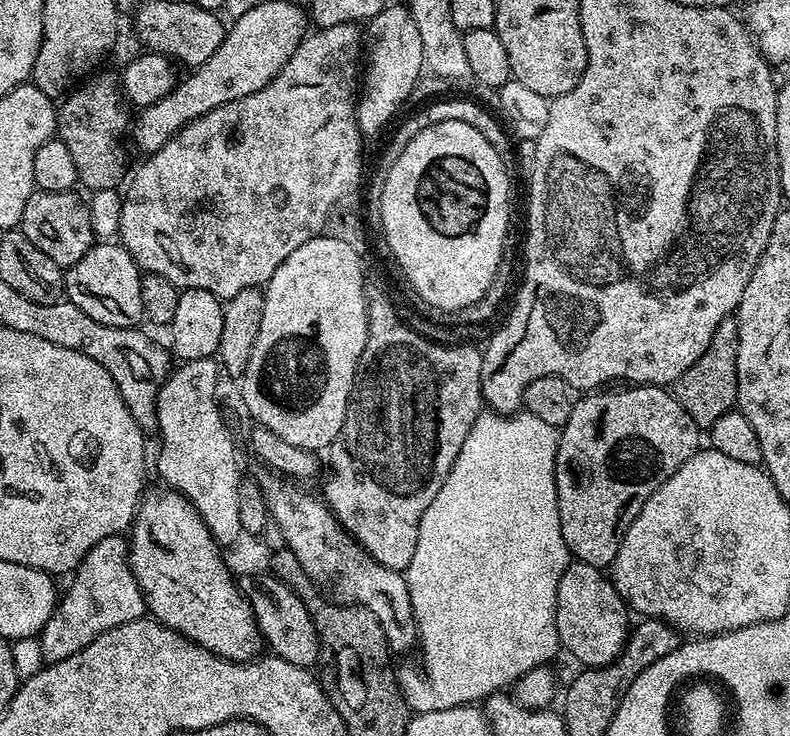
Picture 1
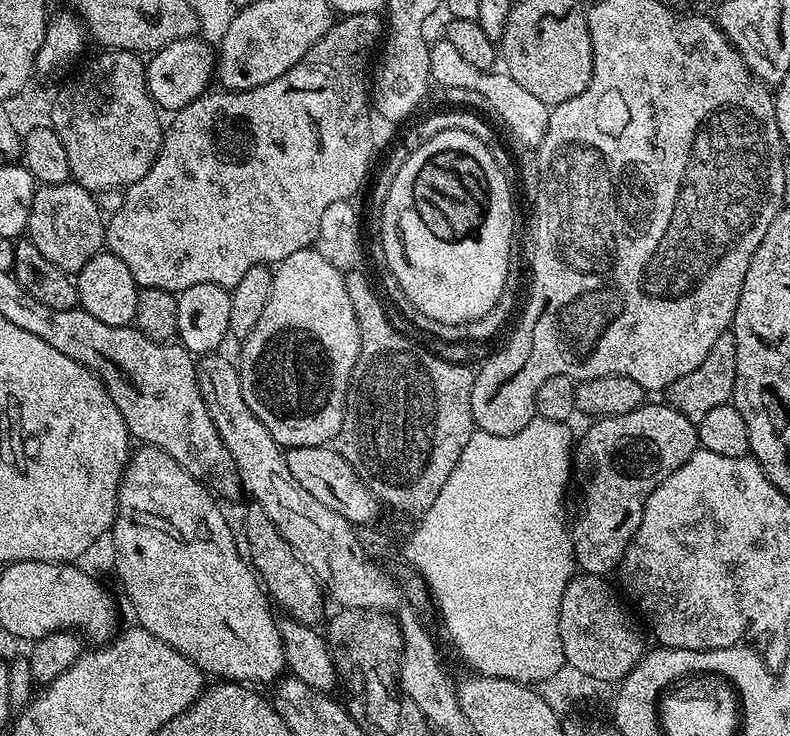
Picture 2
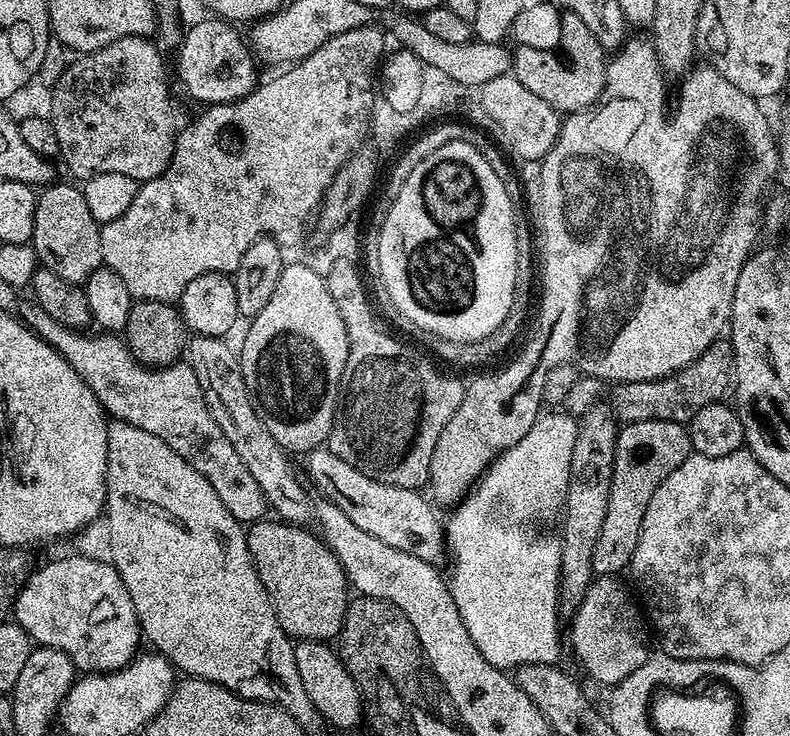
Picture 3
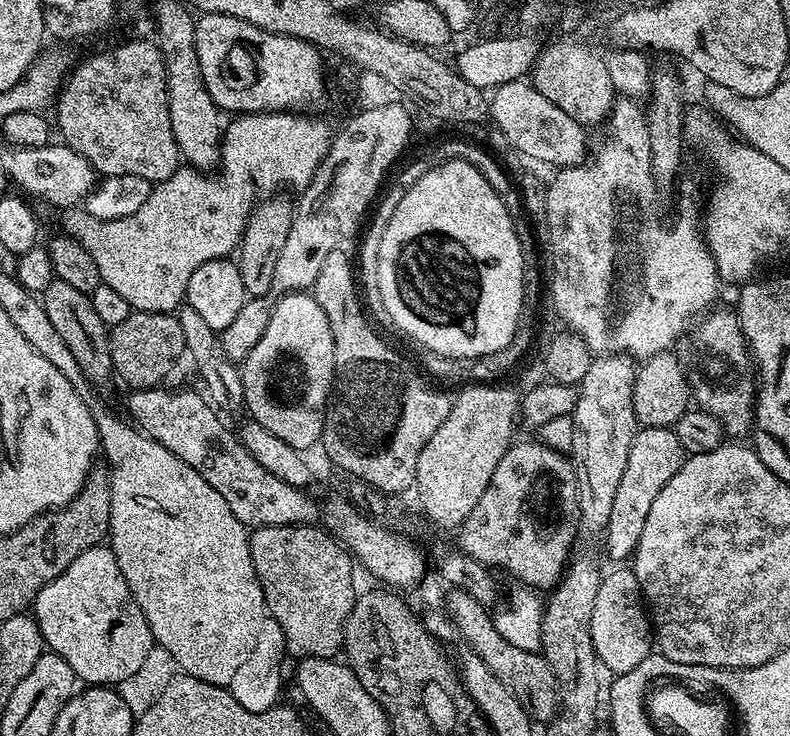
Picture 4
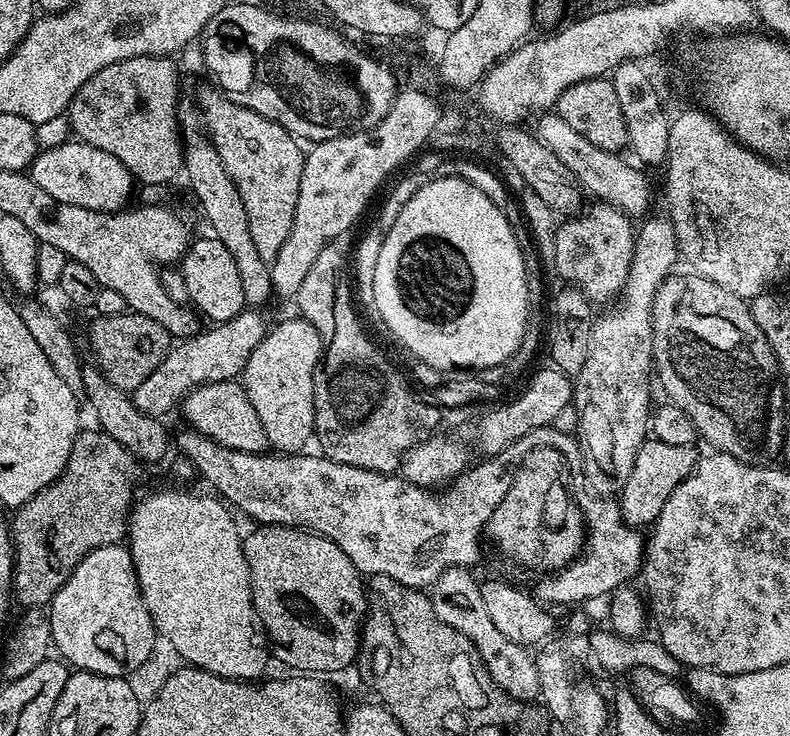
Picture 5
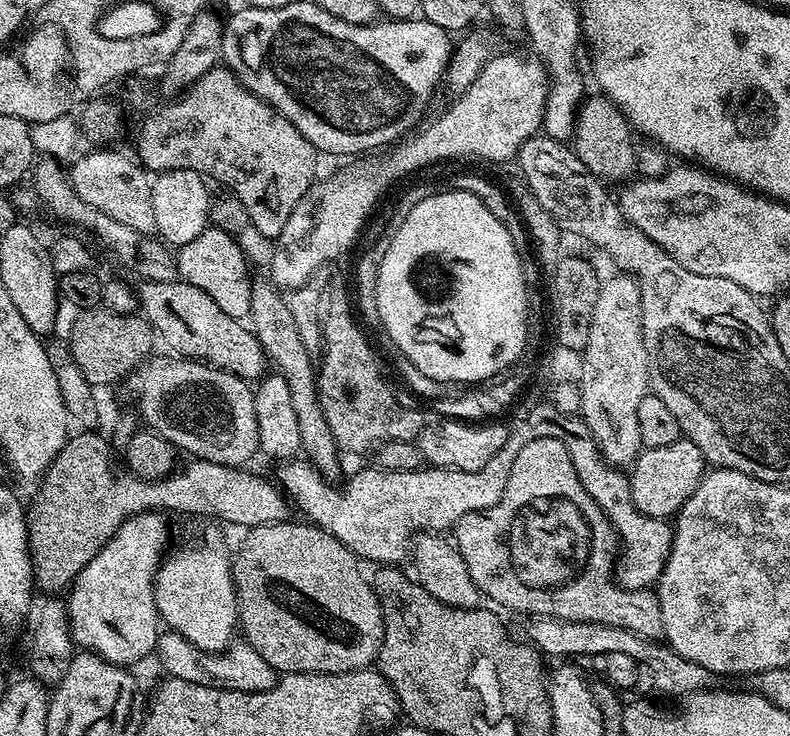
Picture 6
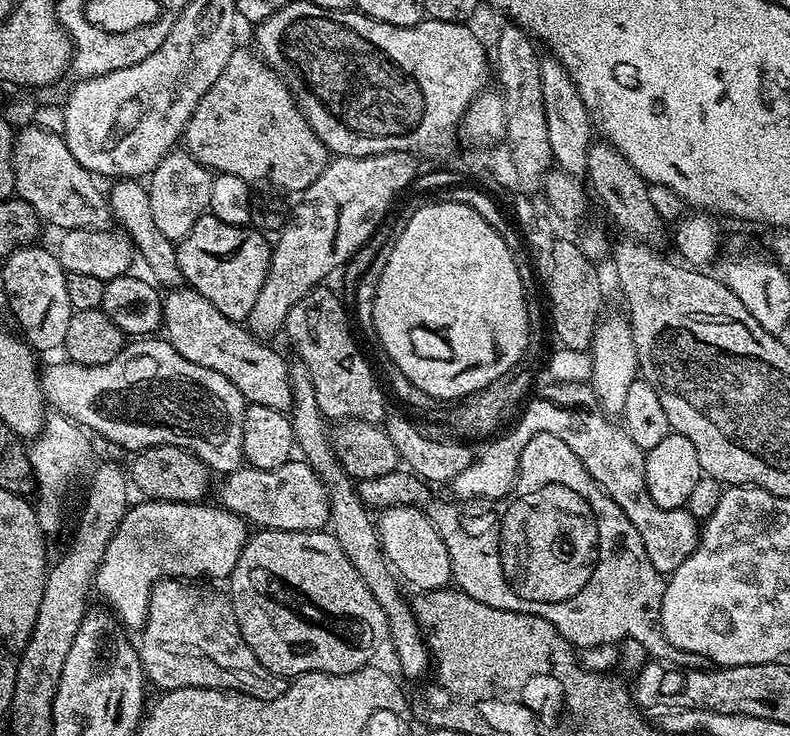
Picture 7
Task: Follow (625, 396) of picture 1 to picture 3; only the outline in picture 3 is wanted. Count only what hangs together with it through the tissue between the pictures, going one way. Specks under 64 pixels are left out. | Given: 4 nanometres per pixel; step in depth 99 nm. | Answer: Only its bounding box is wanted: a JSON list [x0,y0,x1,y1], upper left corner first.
[592,420,693,576]

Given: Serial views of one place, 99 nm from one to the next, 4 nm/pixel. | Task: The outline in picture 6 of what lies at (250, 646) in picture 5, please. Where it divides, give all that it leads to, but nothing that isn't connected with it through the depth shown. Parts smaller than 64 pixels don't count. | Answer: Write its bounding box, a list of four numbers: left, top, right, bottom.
[156,528,238,652]

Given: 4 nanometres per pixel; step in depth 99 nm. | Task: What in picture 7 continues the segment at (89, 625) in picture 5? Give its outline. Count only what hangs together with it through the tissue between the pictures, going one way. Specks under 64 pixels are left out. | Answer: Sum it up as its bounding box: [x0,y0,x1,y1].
[94,499,250,630]

